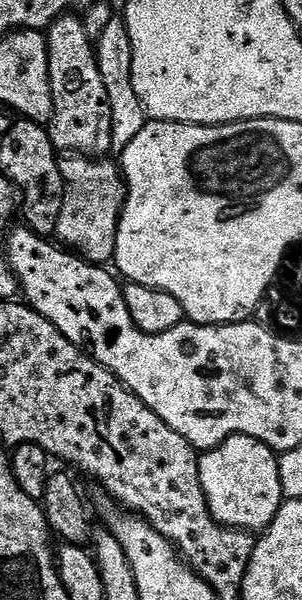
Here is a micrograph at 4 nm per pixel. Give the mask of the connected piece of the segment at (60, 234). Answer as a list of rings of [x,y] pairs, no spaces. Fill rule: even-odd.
[[[77,154],[67,155],[58,161],[60,174],[64,178],[64,206],[60,206],[54,236],[86,263],[99,266],[109,265],[113,261],[118,220],[122,216],[128,191],[121,167],[112,161],[110,158]]]

